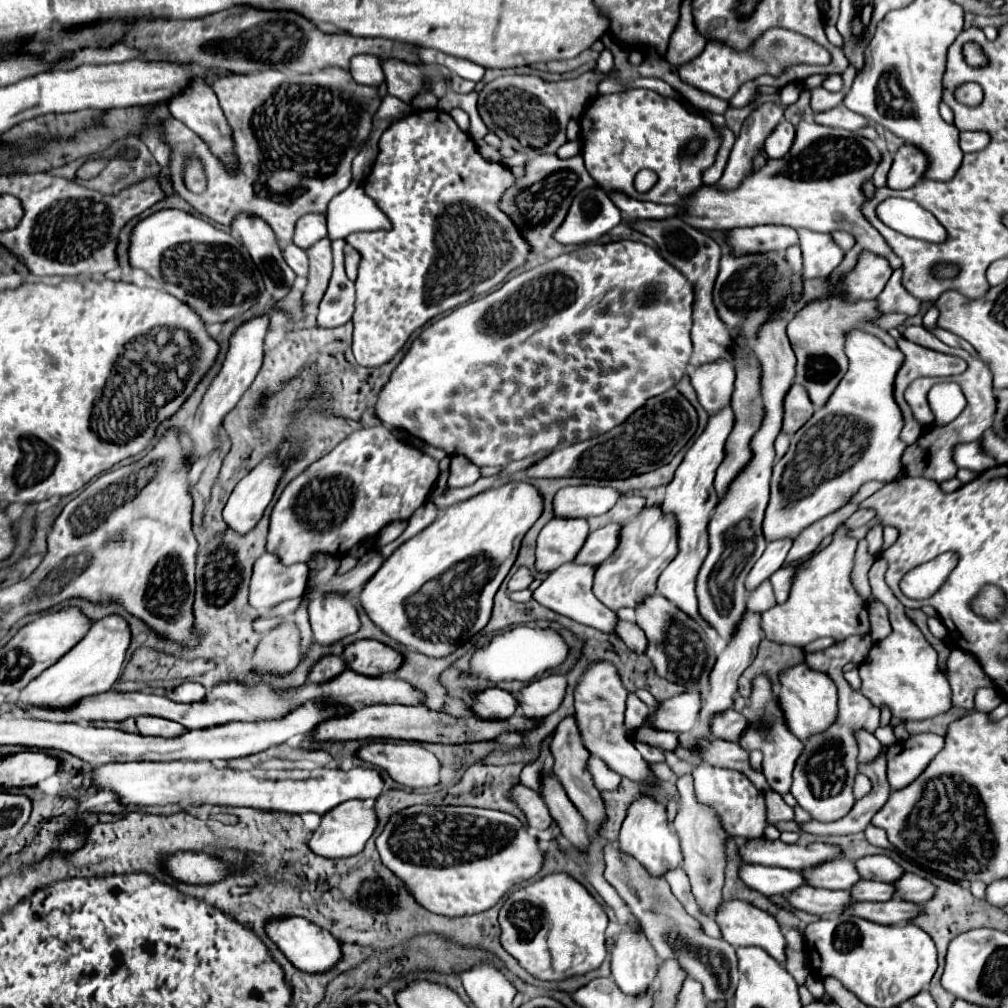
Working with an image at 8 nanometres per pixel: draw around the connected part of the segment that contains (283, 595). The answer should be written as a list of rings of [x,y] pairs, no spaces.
[[[264,553],[254,563],[254,573],[250,581],[250,605],[260,613],[280,605],[288,599],[300,599],[306,591],[308,565],[282,565],[274,553]]]

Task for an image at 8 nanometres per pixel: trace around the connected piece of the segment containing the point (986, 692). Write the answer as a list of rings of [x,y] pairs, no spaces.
[[[984,687],[984,689],[978,689],[976,691],[976,709],[978,711],[992,711],[994,707],[998,707],[1002,703],[1002,697],[998,695],[998,691],[994,687]]]

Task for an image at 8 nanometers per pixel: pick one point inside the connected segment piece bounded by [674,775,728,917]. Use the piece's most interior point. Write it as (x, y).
(701, 836)

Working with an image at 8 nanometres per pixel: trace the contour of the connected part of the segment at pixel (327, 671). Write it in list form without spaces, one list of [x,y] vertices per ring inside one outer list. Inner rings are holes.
[[[324,655],[320,657],[314,667],[310,669],[308,673],[308,679],[314,681],[314,683],[320,683],[320,681],[328,681],[332,677],[336,677],[338,673],[342,673],[346,669],[344,665],[344,659],[342,657],[336,657],[336,655]]]

